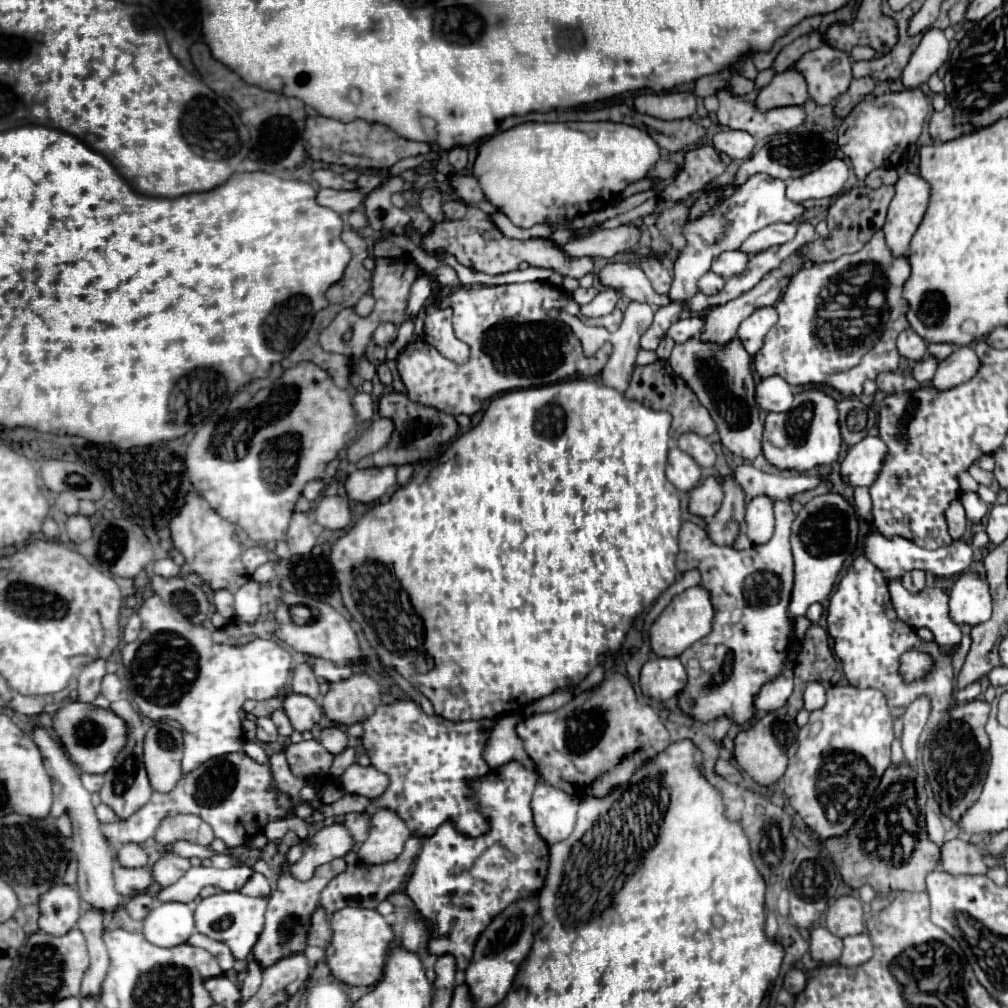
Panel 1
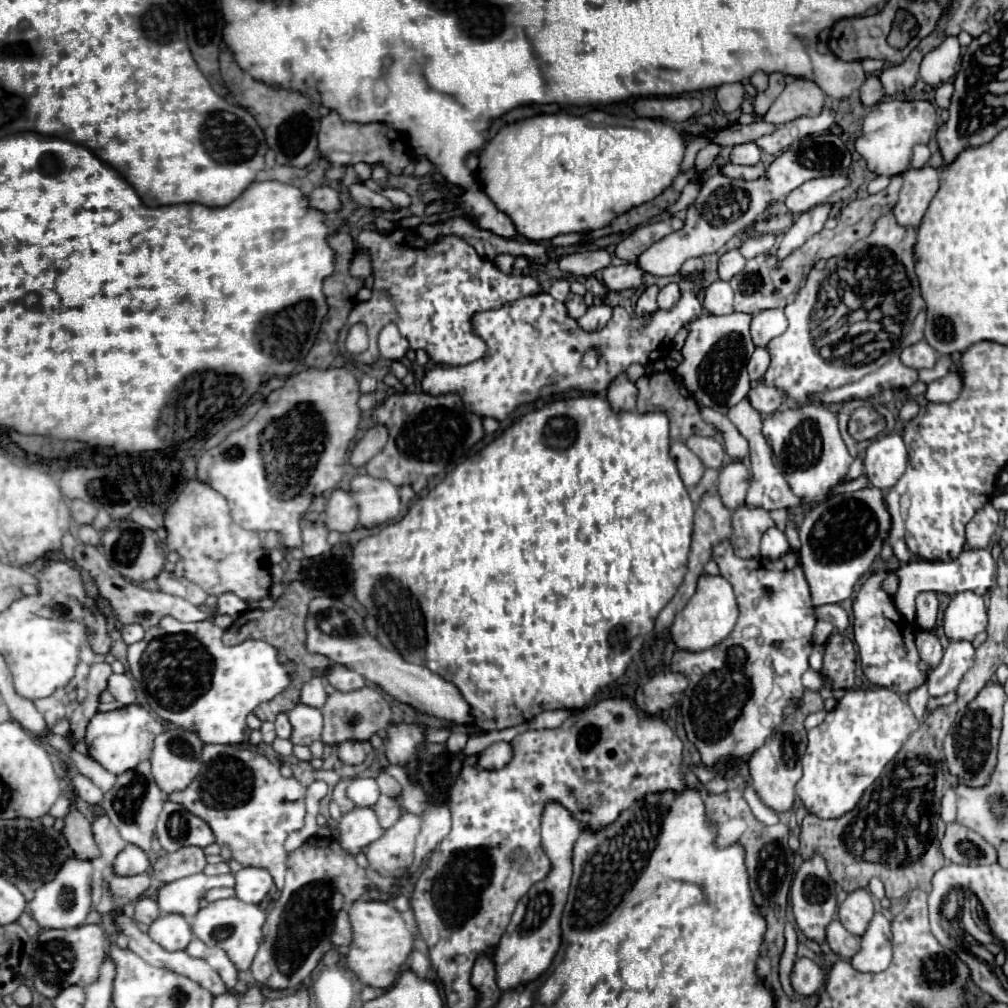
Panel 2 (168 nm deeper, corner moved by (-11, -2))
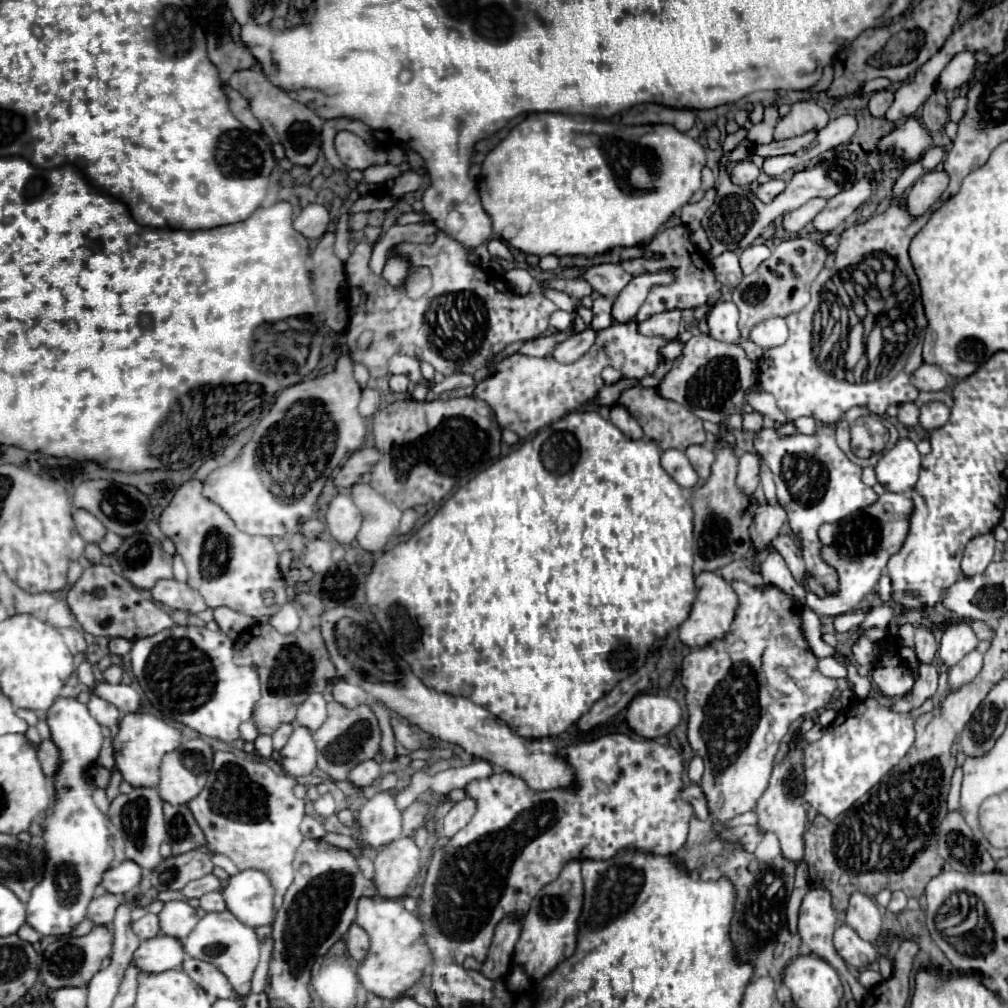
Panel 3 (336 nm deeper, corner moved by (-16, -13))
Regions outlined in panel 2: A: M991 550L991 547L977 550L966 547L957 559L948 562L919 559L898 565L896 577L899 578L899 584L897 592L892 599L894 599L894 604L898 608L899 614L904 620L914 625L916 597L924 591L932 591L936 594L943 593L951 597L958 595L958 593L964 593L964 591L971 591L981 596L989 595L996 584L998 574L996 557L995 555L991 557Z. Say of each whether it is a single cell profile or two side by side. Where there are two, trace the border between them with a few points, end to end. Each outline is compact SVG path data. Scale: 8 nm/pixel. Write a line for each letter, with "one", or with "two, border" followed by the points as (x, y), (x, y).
A: one

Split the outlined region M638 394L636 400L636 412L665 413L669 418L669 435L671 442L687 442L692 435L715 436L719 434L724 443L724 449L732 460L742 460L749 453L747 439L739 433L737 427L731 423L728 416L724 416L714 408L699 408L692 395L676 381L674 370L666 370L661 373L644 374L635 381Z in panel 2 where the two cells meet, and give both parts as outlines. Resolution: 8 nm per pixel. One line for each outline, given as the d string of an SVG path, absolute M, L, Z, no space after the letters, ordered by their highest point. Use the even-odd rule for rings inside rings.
M666 370L661 373L644 374L635 381L638 394L636 400L636 412L650 413L660 412L665 413L669 418L669 435L671 442L687 442L687 439L692 435L715 436L718 434L714 425L705 422L701 418L700 408L697 406L692 395L676 381L674 370Z
M700 408L700 415L705 422L714 425L715 429L717 429L729 459L742 460L748 455L749 444L747 439L739 433L728 416L718 413L714 408Z

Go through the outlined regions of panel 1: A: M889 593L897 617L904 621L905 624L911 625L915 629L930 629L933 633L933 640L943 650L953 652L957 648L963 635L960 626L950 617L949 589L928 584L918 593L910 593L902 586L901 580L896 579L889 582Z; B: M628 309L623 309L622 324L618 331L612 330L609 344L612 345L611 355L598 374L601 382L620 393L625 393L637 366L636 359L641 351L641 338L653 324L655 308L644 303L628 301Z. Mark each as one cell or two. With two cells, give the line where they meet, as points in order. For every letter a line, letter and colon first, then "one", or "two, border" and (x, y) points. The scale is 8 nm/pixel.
A: one
B: one

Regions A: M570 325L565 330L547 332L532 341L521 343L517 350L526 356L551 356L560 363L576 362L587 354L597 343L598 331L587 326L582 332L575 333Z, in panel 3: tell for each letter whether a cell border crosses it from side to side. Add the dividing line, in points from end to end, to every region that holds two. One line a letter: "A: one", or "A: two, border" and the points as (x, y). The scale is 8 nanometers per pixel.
A: two, border (575, 333), (564, 339), (553, 350), (552, 354)

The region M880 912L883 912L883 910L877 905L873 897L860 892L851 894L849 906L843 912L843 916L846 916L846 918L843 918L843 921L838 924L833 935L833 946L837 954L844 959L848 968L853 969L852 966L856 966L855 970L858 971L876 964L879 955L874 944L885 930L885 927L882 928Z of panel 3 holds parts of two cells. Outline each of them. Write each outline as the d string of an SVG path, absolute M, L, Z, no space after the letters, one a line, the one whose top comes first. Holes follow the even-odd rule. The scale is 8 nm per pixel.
M860 892L852 893L849 906L843 912L843 916L846 916L843 922L853 928L862 940L875 944L885 930L880 912L883 910L873 897Z
M843 921L834 932L833 946L848 968L853 969L852 966L856 966L856 971L874 966L879 958L875 945L862 940L855 930Z

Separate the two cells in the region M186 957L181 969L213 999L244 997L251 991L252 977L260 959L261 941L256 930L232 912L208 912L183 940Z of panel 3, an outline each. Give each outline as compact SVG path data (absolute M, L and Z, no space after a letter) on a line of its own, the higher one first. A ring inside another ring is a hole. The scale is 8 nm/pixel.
M228 910L208 912L200 922L196 923L189 936L184 938L183 946L188 956L217 966L229 980L238 999L244 999L251 991L252 977L259 964L261 941L256 930L241 922L232 912Z
M186 955L181 964L181 969L185 974L188 974L188 977L193 982L196 982L196 985L202 986L213 999L233 998L236 996L229 980L211 962L205 962L205 960Z

